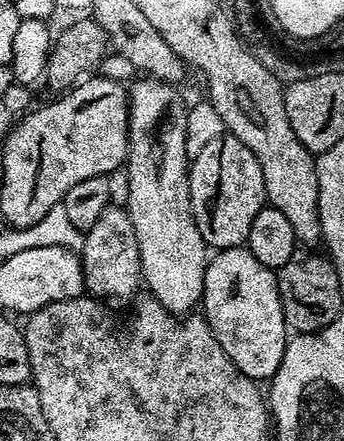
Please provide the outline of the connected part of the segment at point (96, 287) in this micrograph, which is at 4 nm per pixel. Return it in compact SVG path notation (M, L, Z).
M109 206L101 210L92 226L86 229L82 251L82 284L93 297L113 296L116 300L135 297L141 287L140 255L134 238L134 226L127 207Z

